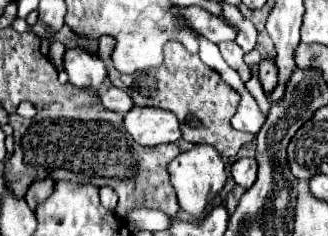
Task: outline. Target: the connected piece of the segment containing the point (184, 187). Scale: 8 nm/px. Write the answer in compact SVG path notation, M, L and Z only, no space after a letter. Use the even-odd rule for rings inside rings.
M200 144L194 150L188 150L188 152L180 154L176 160L170 162L168 172L170 172L170 180L172 180L172 186L174 186L176 196L178 196L180 208L184 212L192 214L194 218L202 218L208 204L220 194L220 190L226 184L224 162L222 162L220 154L208 144Z

